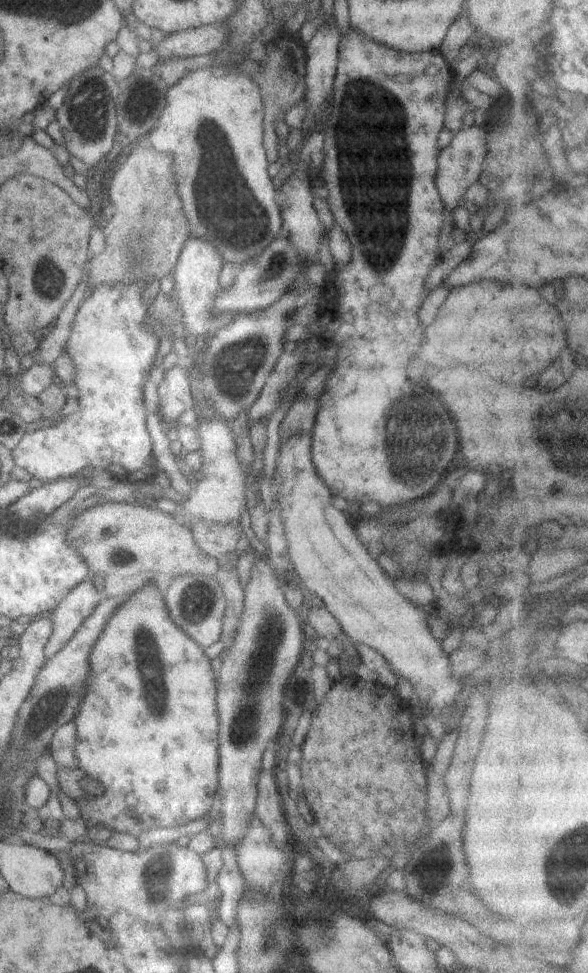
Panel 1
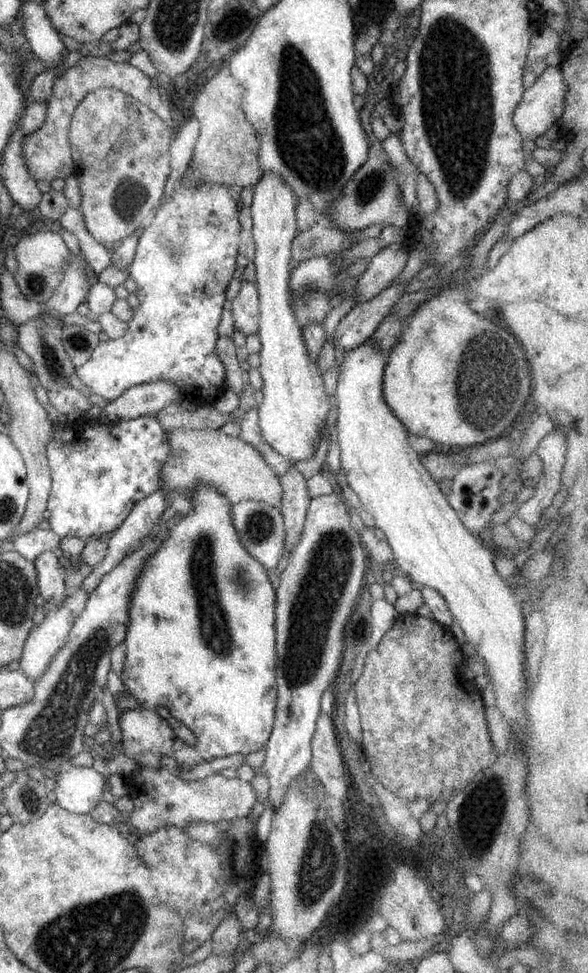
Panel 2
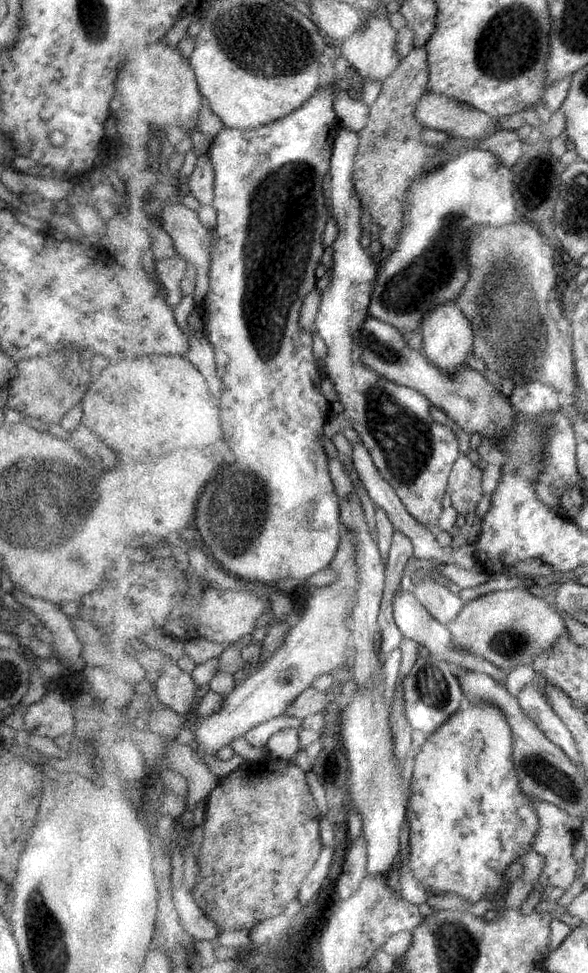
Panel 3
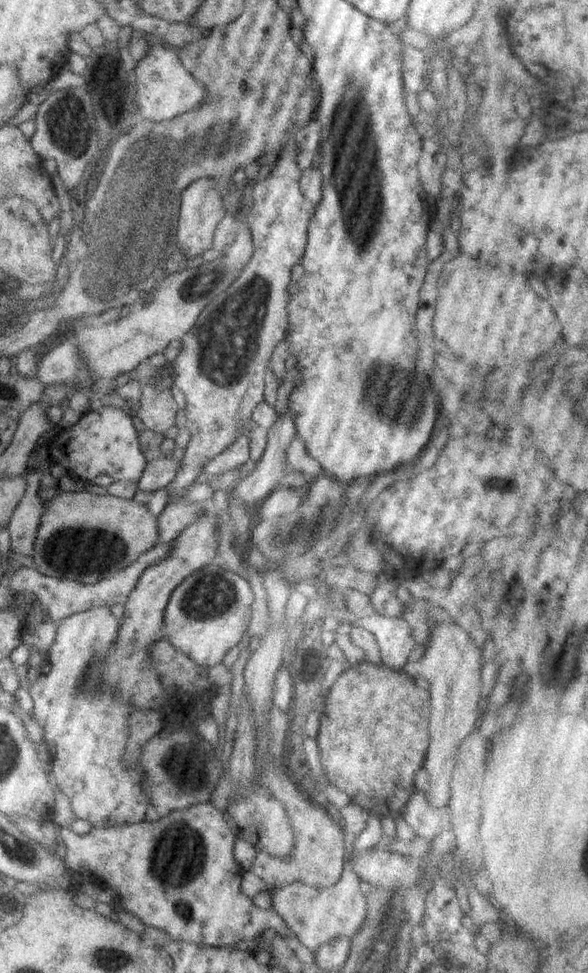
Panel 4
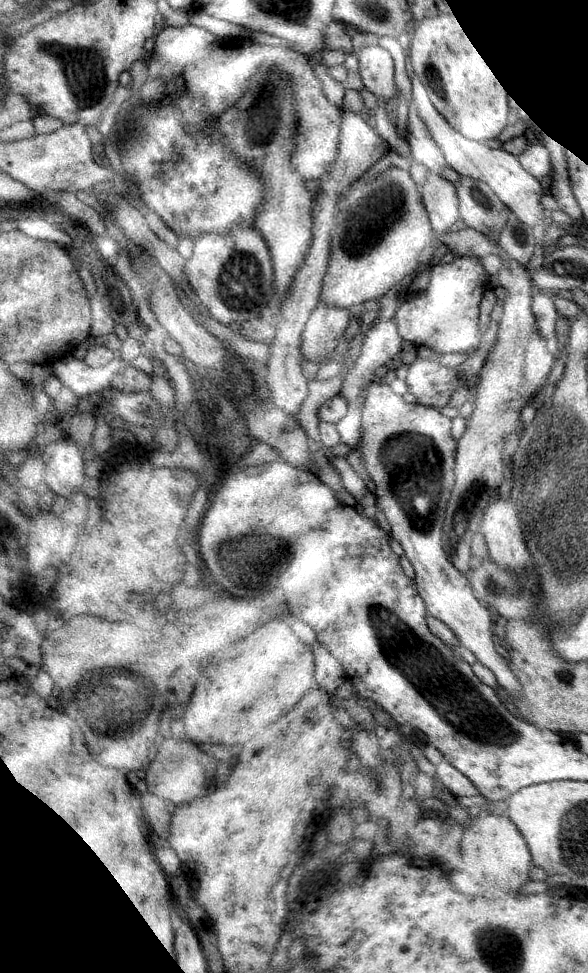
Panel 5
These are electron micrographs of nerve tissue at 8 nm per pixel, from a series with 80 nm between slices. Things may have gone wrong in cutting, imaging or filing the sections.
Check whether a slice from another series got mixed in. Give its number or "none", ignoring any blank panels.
none

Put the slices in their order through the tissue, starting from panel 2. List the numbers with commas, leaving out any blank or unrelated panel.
2, 1, 3, 5, 4

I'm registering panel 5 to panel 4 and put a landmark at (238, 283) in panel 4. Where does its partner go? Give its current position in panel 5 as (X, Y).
(445, 524)

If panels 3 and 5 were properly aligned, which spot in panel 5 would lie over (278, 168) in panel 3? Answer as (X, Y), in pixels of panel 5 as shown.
(503, 748)

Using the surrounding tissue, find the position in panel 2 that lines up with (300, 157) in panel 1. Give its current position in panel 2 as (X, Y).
(384, 87)

